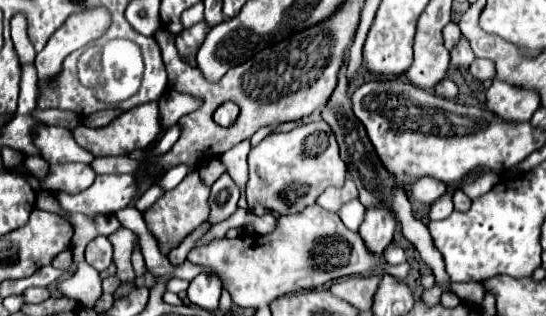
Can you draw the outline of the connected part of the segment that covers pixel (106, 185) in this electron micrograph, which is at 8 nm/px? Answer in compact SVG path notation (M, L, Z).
M112 174L112 176L96 176L94 184L78 194L68 194L68 192L52 192L56 202L66 214L84 214L90 220L96 216L112 216L118 210L126 208L136 196L138 196L138 186L136 186L136 176L134 174Z

